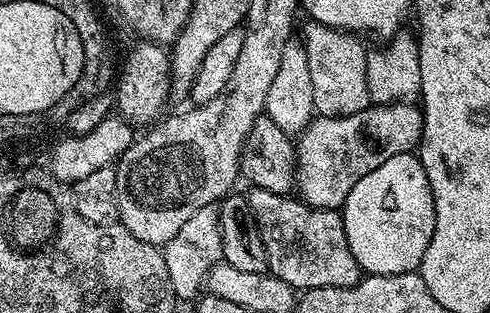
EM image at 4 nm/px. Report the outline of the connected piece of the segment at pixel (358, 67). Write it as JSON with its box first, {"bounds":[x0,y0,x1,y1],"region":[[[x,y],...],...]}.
{"bounds":[302,19,369,117],"region":[[[311,19],[305,20],[302,44],[310,63],[310,83],[314,83],[316,113],[321,117],[350,116],[369,104],[368,75],[369,54],[364,54],[364,45],[359,36],[342,29],[326,27]]]}

